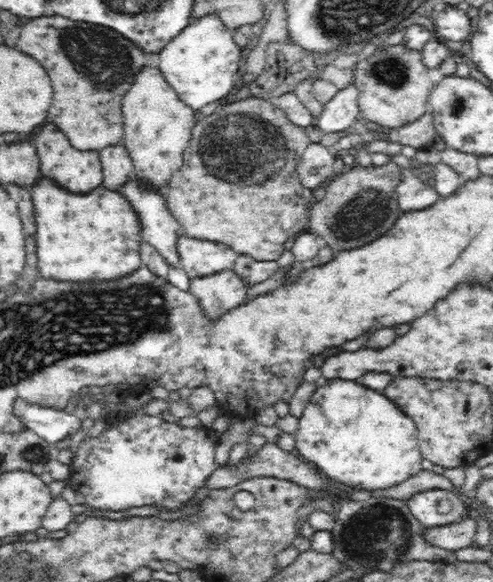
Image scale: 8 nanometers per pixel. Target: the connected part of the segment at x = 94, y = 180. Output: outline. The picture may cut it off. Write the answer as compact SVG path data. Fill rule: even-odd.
M54 123L42 124L32 134L41 161L40 176L56 180L63 188L74 193L88 193L105 182L101 153L98 150L75 148L70 139Z

